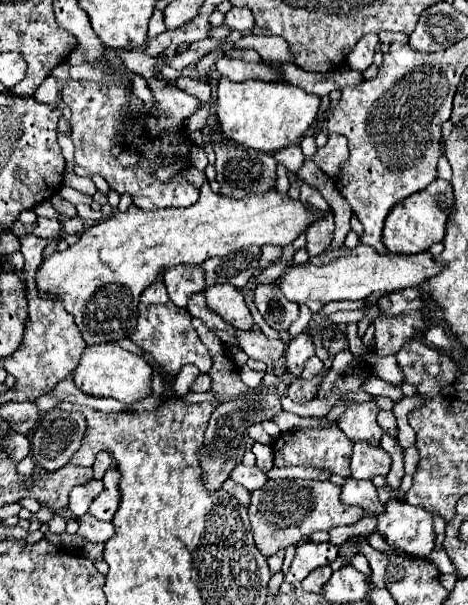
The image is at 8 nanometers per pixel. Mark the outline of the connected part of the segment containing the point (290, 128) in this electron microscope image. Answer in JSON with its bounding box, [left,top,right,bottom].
[215,77,319,153]

